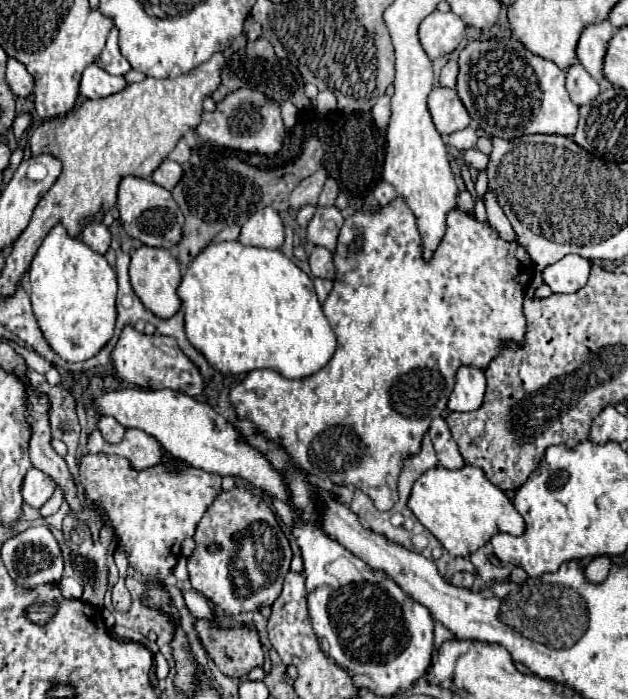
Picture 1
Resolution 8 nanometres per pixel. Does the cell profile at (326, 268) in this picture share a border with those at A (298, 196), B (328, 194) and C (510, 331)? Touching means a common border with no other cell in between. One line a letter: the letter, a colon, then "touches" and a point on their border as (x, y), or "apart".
A: apart
B: apart
C: touches (333, 265)

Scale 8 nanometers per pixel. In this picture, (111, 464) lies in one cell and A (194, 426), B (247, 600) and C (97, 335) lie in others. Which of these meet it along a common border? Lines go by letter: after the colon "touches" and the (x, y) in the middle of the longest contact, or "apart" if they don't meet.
A: touches (201, 468)
B: touches (204, 512)
C: apart

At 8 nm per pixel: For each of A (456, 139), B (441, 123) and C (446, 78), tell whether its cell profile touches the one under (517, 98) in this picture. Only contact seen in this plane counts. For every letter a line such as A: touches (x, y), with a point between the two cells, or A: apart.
A: touches (475, 128)
B: touches (463, 106)
C: touches (457, 70)

